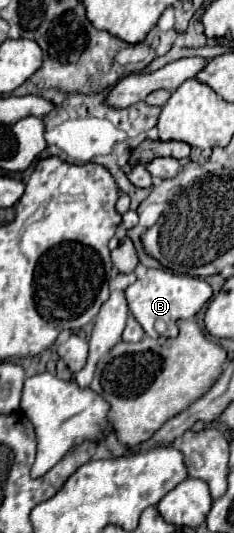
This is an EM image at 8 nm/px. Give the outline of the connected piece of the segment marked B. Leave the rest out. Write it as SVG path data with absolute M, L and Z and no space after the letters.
M149 268L147 274L131 284L127 288L127 304L131 314L137 318L137 322L143 326L145 334L151 338L175 338L179 334L179 320L189 320L193 318L205 302L211 300L213 288L203 280L203 278L193 278L193 276L183 276L183 274L171 274L165 270L155 270Z

